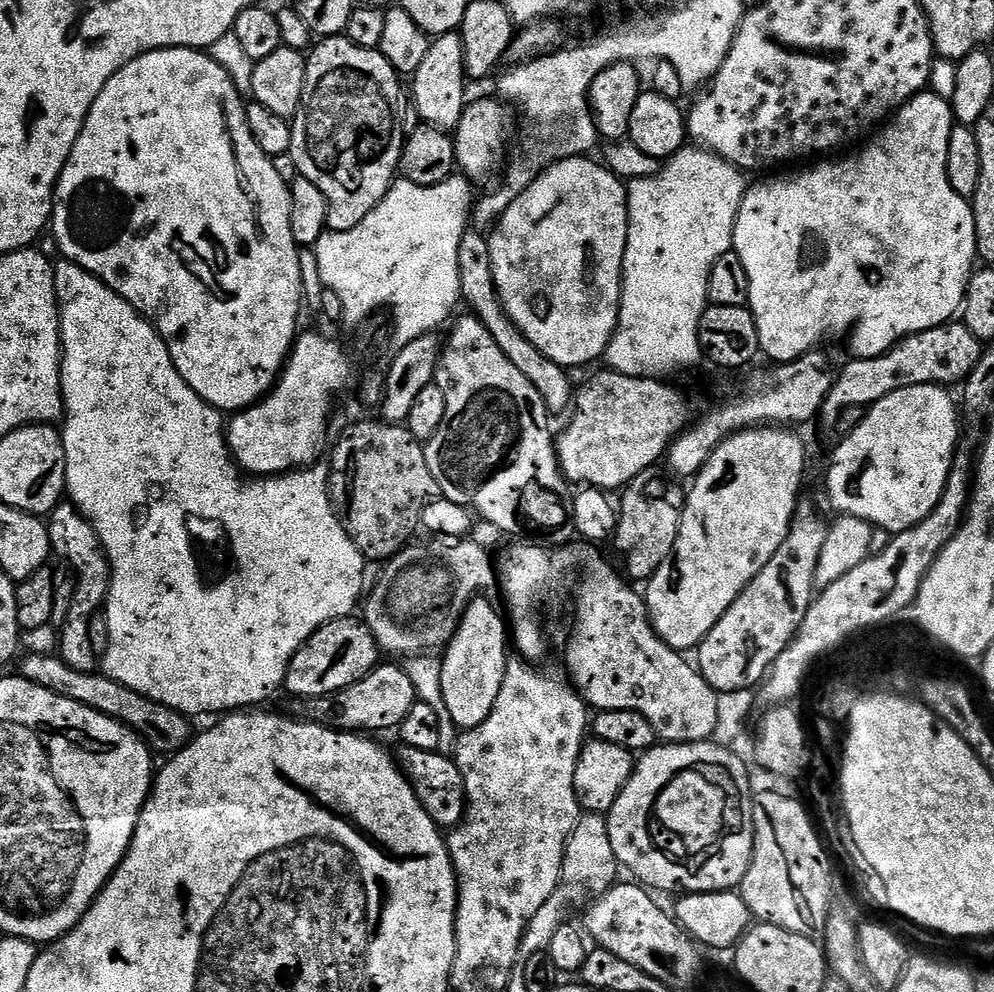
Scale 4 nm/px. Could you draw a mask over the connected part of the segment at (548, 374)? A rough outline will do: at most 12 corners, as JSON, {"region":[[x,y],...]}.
{"region":[[483,231],[462,234],[460,295],[549,413],[574,404],[569,369],[506,314]]}

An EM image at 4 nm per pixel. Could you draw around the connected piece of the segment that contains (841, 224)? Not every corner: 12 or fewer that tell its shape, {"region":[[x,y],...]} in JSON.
{"region":[[951,103],[747,185],[760,351],[949,323],[978,257]]}

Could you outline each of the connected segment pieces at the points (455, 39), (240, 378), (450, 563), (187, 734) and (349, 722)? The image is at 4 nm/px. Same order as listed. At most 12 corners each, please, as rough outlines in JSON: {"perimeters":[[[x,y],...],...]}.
{"perimeters":[[[459,31],[432,40],[410,77],[421,121],[455,133],[470,87]],[[211,54],[134,58],[59,255],[224,414],[305,299],[290,186]],[[471,538],[412,542],[363,597],[381,653],[439,653],[497,587]],[[29,652],[32,684],[122,722],[153,753],[193,739],[183,712],[56,654]],[[399,663],[377,664],[291,715],[346,732],[399,729],[417,701]]]}

